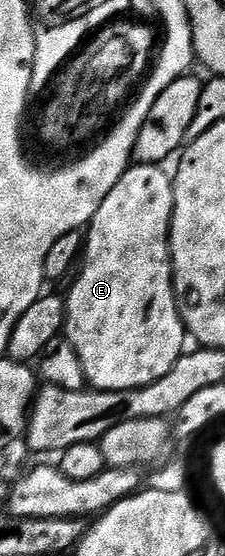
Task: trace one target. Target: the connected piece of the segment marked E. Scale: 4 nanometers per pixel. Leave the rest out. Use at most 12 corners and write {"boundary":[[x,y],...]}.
{"boundary":[[130,167],[83,237],[63,336],[93,389],[186,348],[173,178]]}

